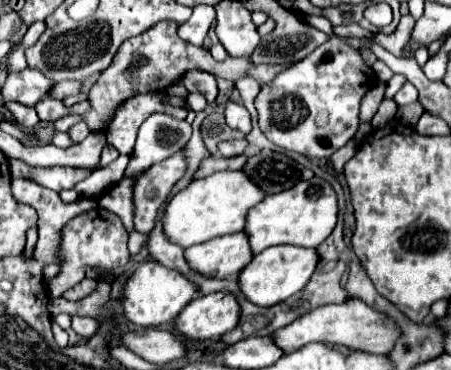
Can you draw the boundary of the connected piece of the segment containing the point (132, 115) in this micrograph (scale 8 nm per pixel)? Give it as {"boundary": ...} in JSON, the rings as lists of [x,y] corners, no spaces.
{"boundary":[[[159,90],[159,92],[137,94],[133,98],[125,100],[125,104],[121,104],[117,108],[113,122],[107,128],[107,142],[113,144],[121,154],[129,154],[133,150],[135,136],[137,136],[141,122],[147,116],[151,116],[153,112],[167,112],[175,118],[187,118],[189,110],[165,104],[165,96],[167,96],[167,92]]]}

